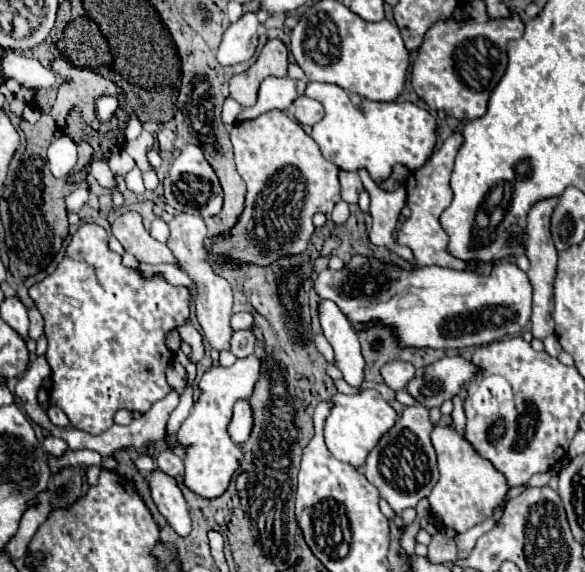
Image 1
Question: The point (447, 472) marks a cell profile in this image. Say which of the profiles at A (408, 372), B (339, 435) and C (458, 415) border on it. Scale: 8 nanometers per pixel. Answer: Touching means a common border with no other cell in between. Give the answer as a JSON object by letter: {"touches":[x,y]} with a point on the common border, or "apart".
{"A":"apart","B":"apart","C":{"touches":[457,431]}}

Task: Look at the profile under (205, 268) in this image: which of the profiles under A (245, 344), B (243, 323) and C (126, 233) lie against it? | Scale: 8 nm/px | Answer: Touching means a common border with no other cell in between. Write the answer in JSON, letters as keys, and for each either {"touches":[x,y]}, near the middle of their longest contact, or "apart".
{"A":{"touches":[230,340]},"B":{"touches":[230,324]},"C":{"touches":[171,252]}}

